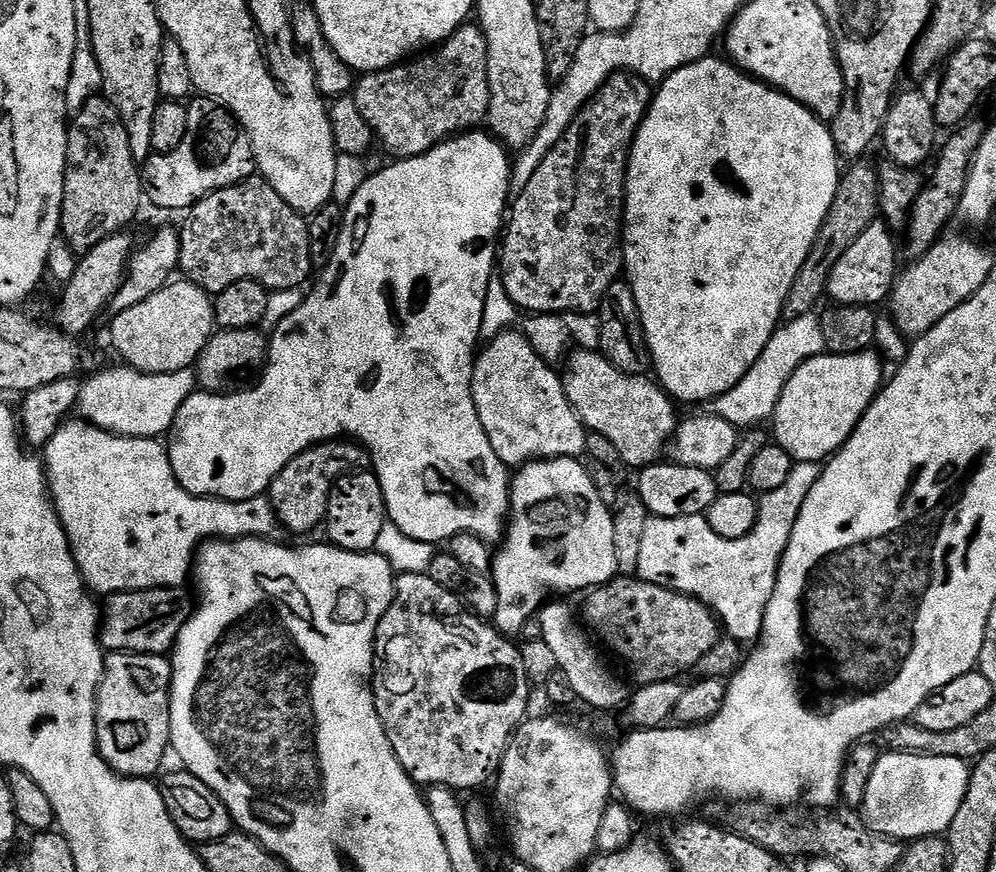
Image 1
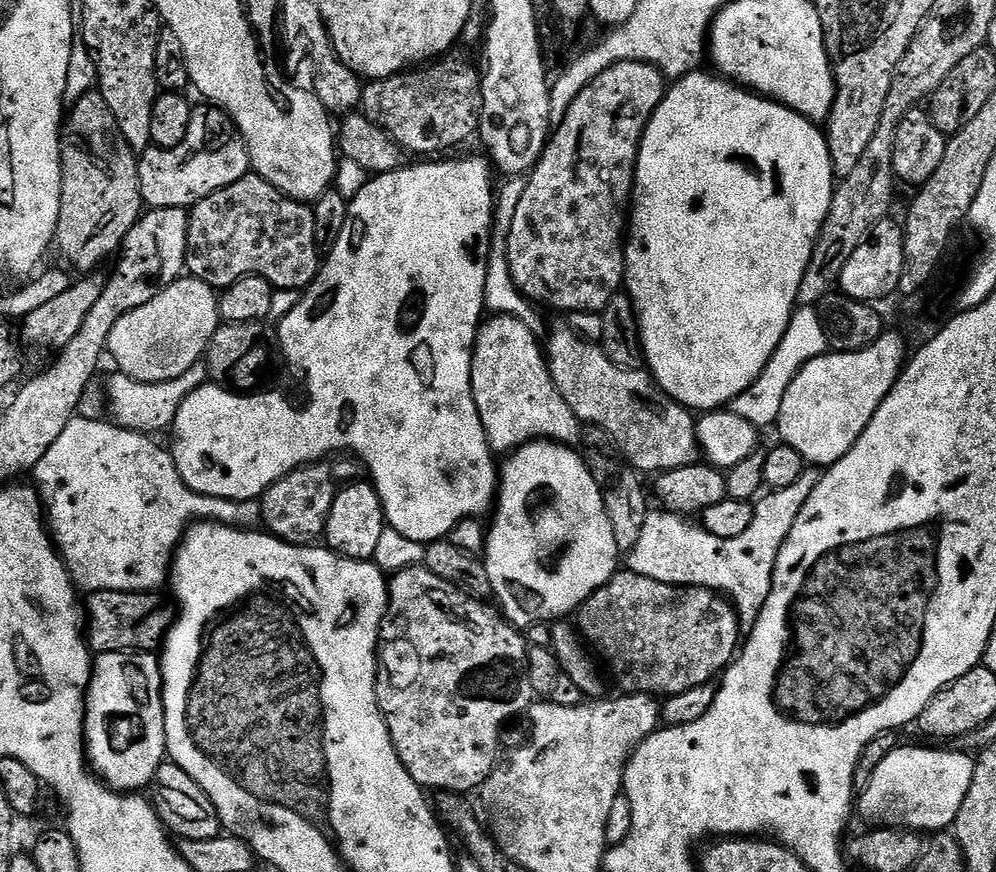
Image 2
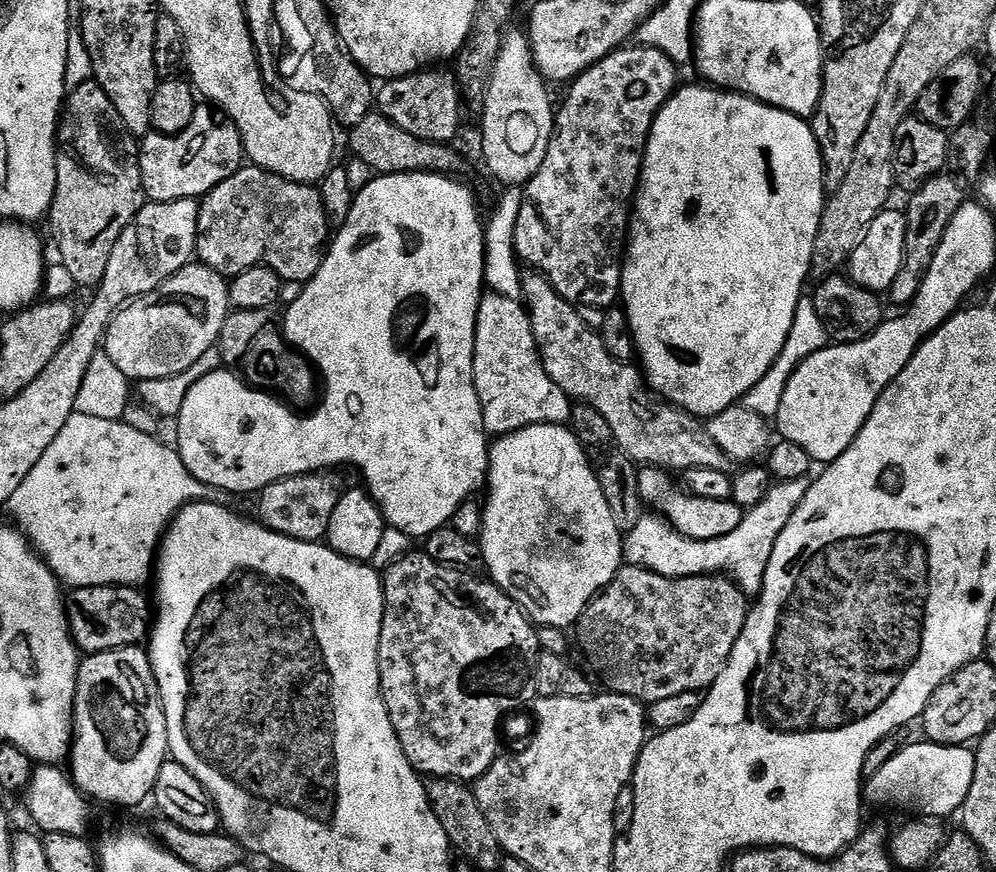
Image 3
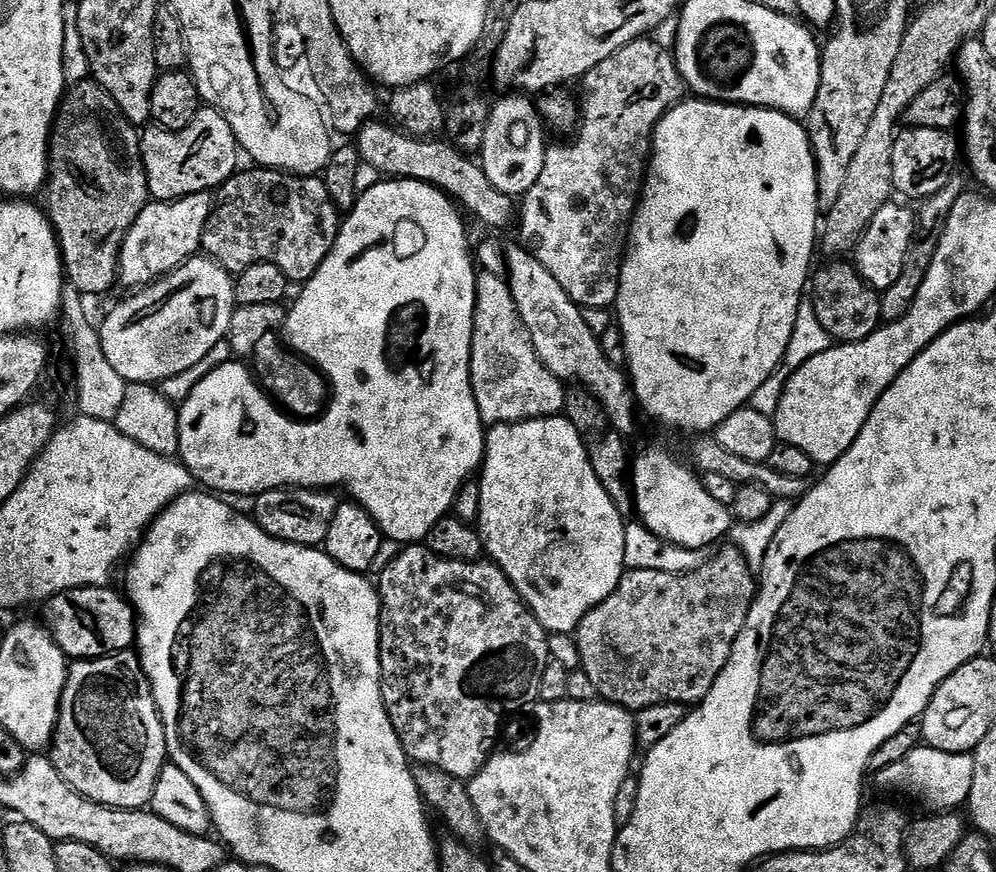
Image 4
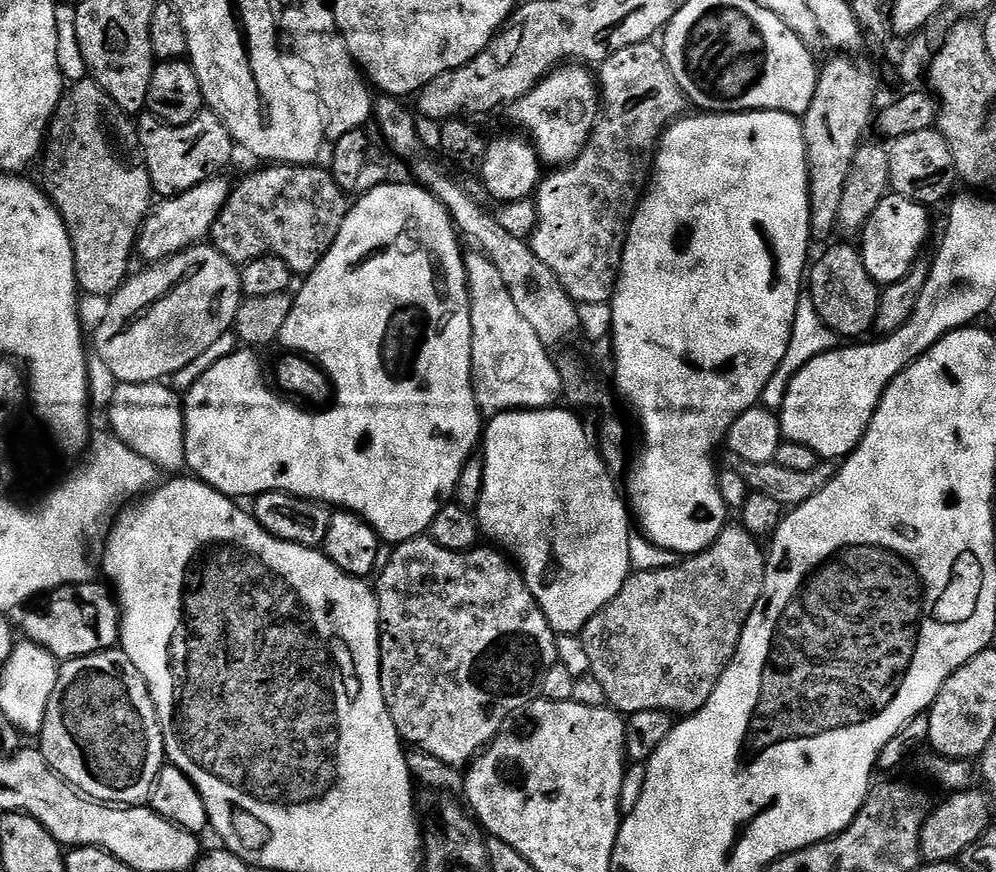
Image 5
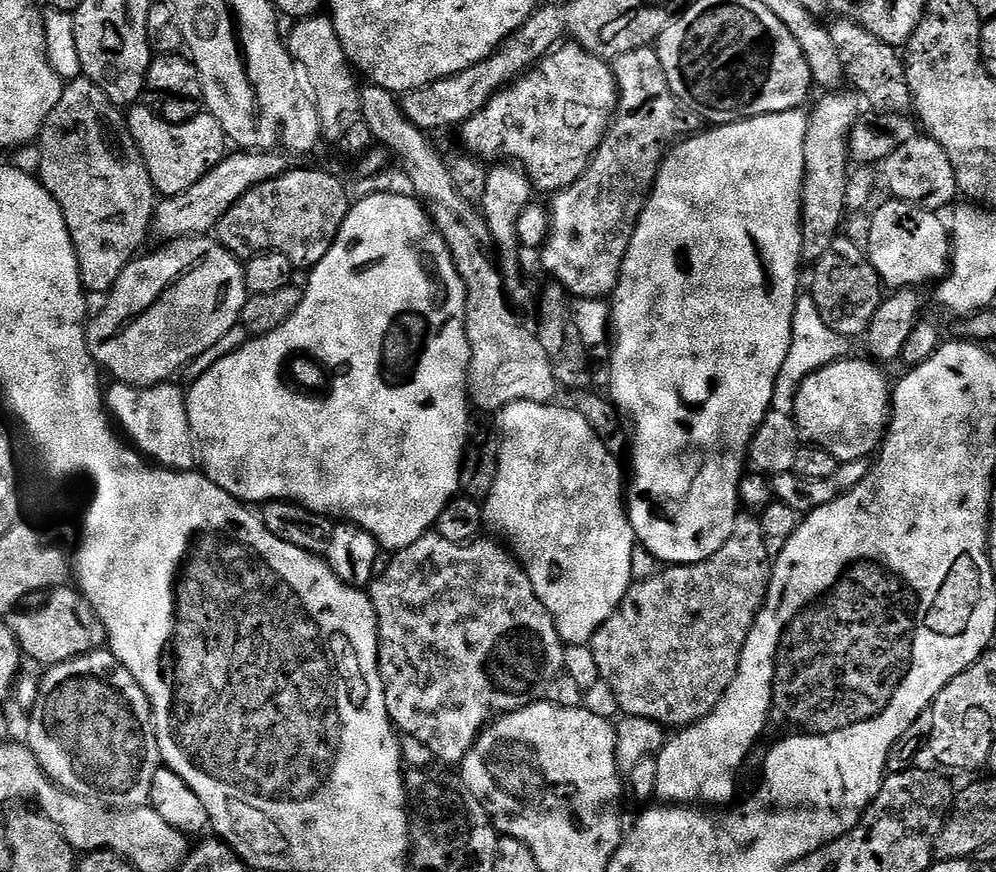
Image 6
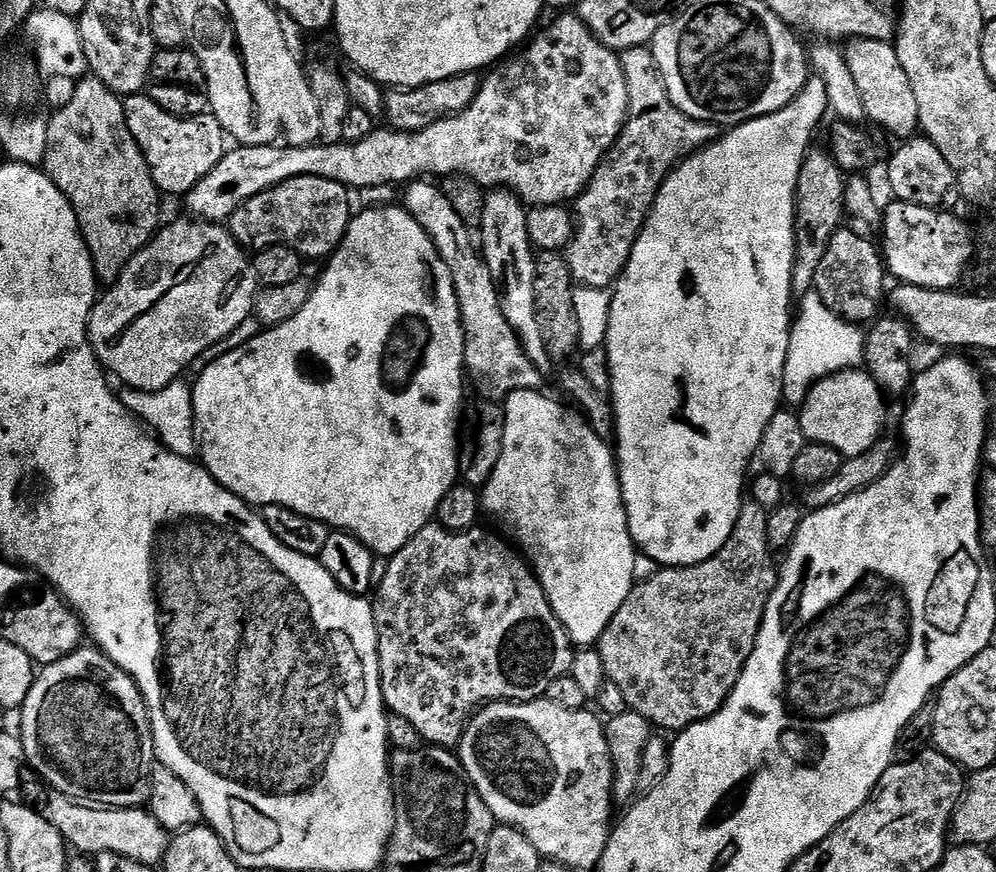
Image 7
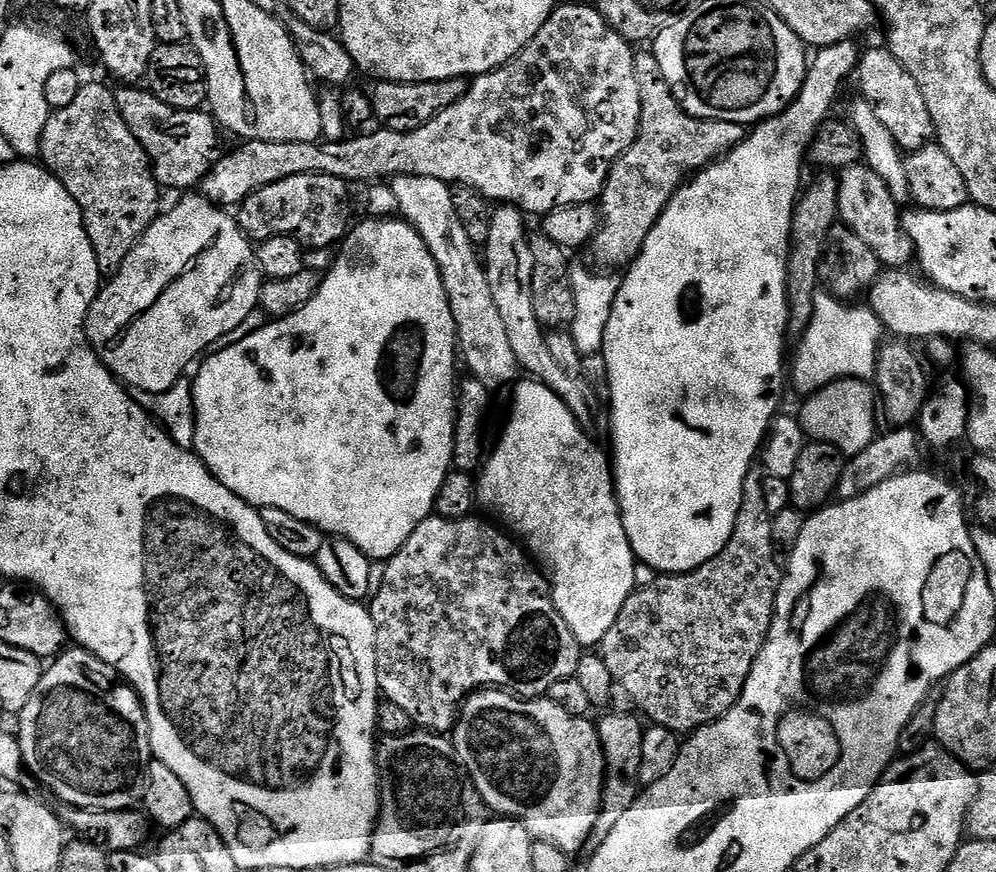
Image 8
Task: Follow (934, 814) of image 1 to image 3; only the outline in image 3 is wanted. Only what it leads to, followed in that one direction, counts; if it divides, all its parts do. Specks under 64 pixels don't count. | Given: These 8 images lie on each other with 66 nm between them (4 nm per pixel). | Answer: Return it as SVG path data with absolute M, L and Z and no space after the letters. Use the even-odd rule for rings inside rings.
M921 740L916 744L908 743L886 762L877 774L870 776L864 784L864 796L880 806L892 806L912 811L926 818L945 819L944 816L955 815L966 800L970 792L971 783L974 782L974 766L976 765L975 751L965 745L935 744L929 740Z

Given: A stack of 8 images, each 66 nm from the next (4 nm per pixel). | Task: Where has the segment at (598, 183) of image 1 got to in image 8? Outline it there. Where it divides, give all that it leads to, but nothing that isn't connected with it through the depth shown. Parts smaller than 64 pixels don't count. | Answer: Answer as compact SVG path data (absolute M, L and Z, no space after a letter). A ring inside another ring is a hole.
M637 51L634 70L642 98L640 125L636 140L613 162L600 191L598 207L602 223L590 245L592 260L597 264L593 265L600 270L616 270L619 264L631 264L680 185L737 148L746 135L743 124L699 120L686 112L660 75L655 51Z

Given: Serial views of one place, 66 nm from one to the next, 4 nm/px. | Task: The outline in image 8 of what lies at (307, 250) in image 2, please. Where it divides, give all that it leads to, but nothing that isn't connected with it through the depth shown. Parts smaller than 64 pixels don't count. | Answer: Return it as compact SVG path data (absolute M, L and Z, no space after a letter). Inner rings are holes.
M298 174L294 178L282 178L282 182L262 186L262 190L250 194L250 198L239 205L238 223L253 242L292 236L308 250L335 249L348 235L353 223L352 196L348 188L349 181L339 180L330 174Z

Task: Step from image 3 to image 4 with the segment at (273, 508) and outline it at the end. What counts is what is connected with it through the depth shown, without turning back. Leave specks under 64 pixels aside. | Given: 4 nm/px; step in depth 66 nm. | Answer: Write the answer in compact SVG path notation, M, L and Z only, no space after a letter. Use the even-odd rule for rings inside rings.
M275 488L261 492L254 500L254 519L266 534L282 542L303 548L320 548L330 530L330 522L334 522L334 510L342 503L341 497L336 495L335 491L319 488Z

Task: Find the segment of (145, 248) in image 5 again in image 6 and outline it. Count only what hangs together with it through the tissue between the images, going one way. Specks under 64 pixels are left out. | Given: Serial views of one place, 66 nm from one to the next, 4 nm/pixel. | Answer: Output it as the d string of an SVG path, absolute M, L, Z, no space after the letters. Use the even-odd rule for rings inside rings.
M236 150L225 155L214 170L202 177L190 190L171 198L164 198L157 203L154 217L155 235L161 236L161 241L171 242L183 240L185 236L202 236L211 233L216 223L254 186L262 182L270 182L274 178L284 175L289 171L289 157L283 151L258 152L255 150Z

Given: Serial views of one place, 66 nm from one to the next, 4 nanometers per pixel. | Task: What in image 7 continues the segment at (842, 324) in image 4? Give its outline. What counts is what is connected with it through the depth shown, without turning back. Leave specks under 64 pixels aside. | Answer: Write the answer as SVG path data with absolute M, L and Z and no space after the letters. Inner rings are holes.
M841 226L834 234L834 238L830 238L830 242L826 246L826 254L822 254L822 262L818 262L818 274L816 275L814 290L834 314L838 314L844 320L849 320L852 324L864 326L877 319L878 313L876 311L880 308L880 299L883 296L885 299L884 276L886 280L886 265L881 249L877 245L875 248L866 237L859 236L855 232L855 230L857 231L855 227L852 227L853 229L848 227Z

